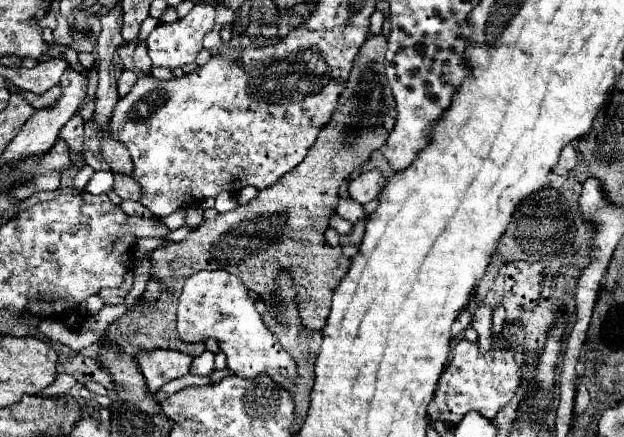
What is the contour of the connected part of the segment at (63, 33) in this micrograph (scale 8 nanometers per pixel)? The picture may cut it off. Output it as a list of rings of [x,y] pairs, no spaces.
[[[59,17],[57,21],[59,21],[59,23],[57,23],[55,31],[53,31],[53,39],[55,39],[55,43],[59,43],[59,45],[67,45],[67,43],[71,43],[71,41],[73,41],[73,29],[69,27],[67,19],[65,19],[65,17]]]

